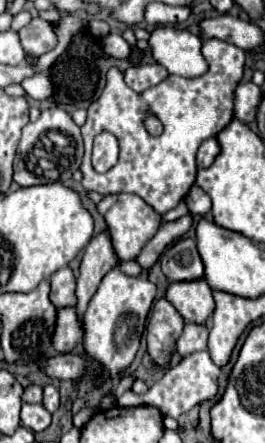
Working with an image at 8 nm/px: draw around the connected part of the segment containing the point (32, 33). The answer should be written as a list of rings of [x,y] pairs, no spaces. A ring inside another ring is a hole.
[[[34,17],[26,27],[22,27],[18,31],[18,37],[20,37],[24,53],[30,57],[40,57],[40,55],[52,51],[58,43],[58,37],[56,37],[52,25],[38,17]]]

